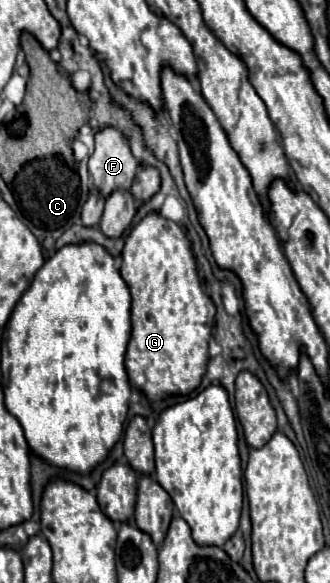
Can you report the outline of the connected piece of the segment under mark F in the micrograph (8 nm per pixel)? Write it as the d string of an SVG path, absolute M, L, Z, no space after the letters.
M108 125L94 135L94 141L96 149L88 161L94 187L102 197L108 197L114 189L128 189L140 167L130 151L128 137L120 129Z

